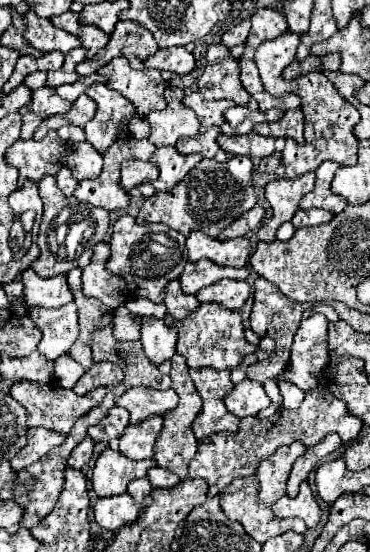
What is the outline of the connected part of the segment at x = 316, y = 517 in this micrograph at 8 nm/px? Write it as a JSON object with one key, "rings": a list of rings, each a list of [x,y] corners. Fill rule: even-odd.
{"rings":[[[307,482],[301,484],[301,490],[295,498],[283,496],[271,508],[273,508],[275,516],[279,516],[279,518],[291,518],[291,516],[303,518],[307,528],[315,528],[321,520],[321,508],[319,508],[319,504],[317,504]]]}

